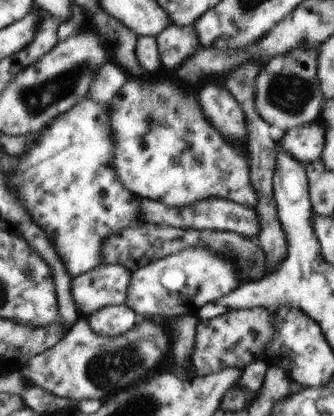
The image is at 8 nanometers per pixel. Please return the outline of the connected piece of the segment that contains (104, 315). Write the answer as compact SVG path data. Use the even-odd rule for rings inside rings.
M125 303L101 307L86 317L92 331L104 337L114 337L126 333L142 317L136 315Z

